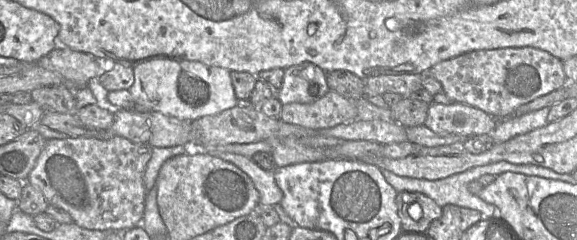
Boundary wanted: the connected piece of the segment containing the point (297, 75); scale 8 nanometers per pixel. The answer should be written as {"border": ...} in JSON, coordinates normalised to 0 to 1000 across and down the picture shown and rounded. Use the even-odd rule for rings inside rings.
{"border":[[[527,258],[492,292],[489,358],[484,375],[477,375],[477,400],[490,438],[541,429],[570,375],[565,300],[542,263]]]}

